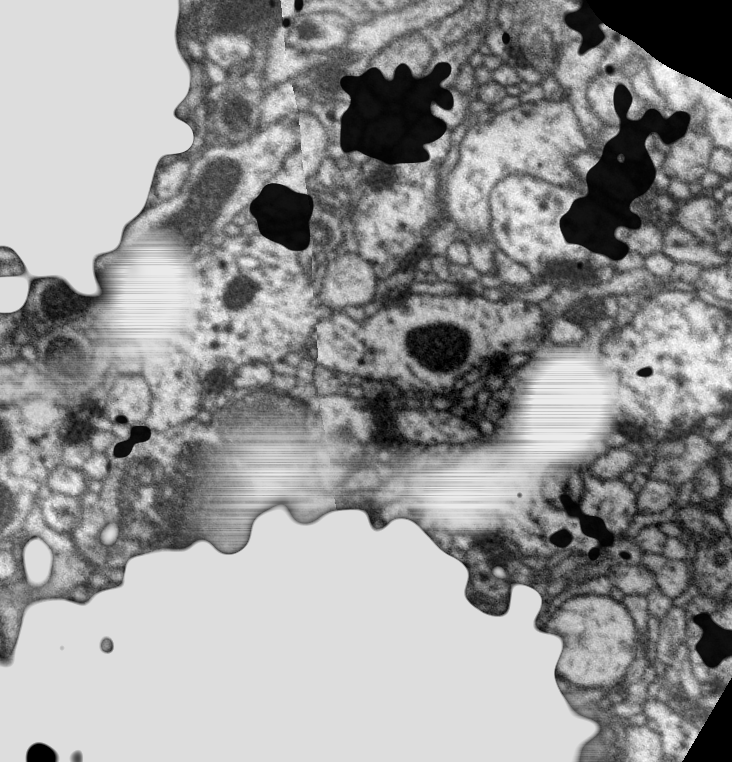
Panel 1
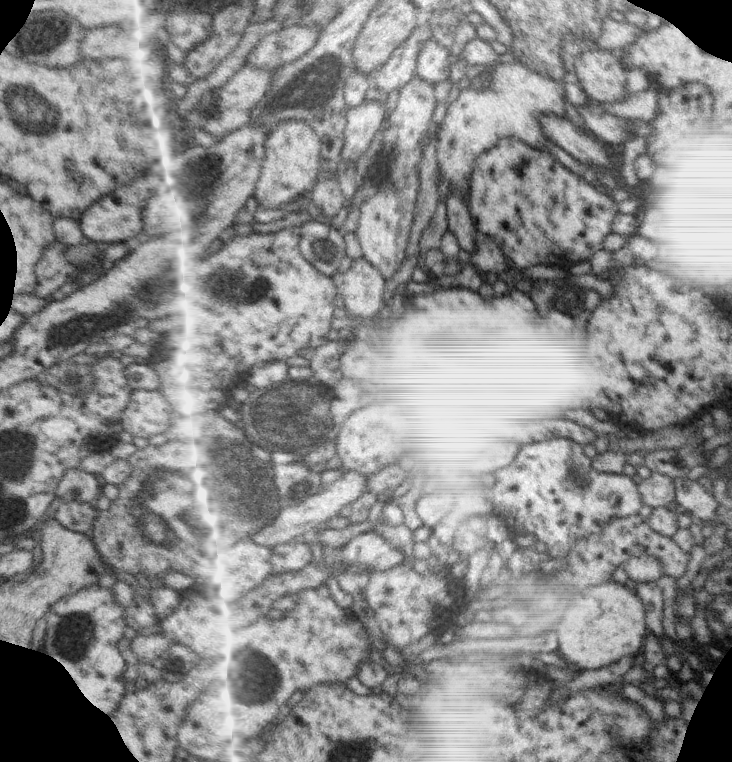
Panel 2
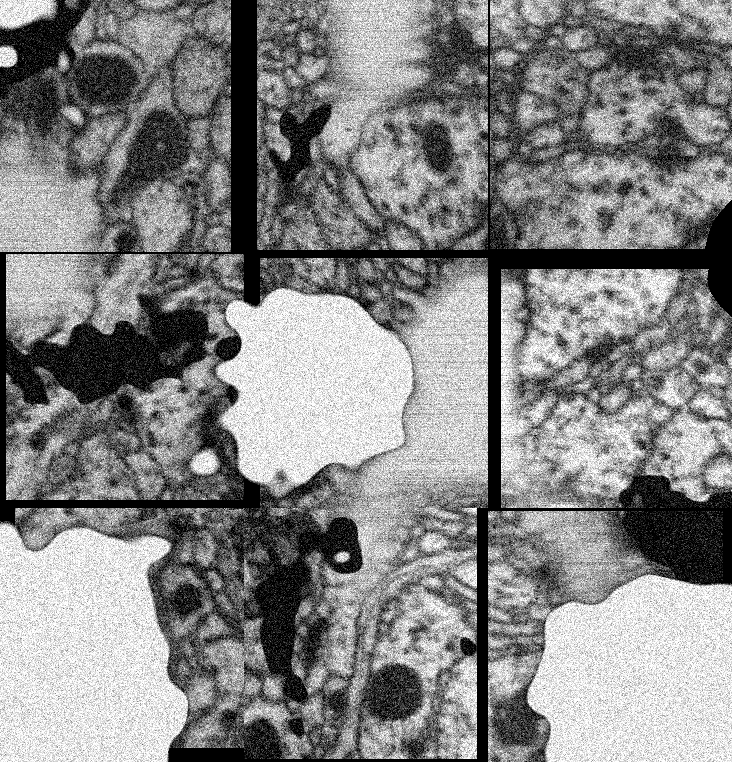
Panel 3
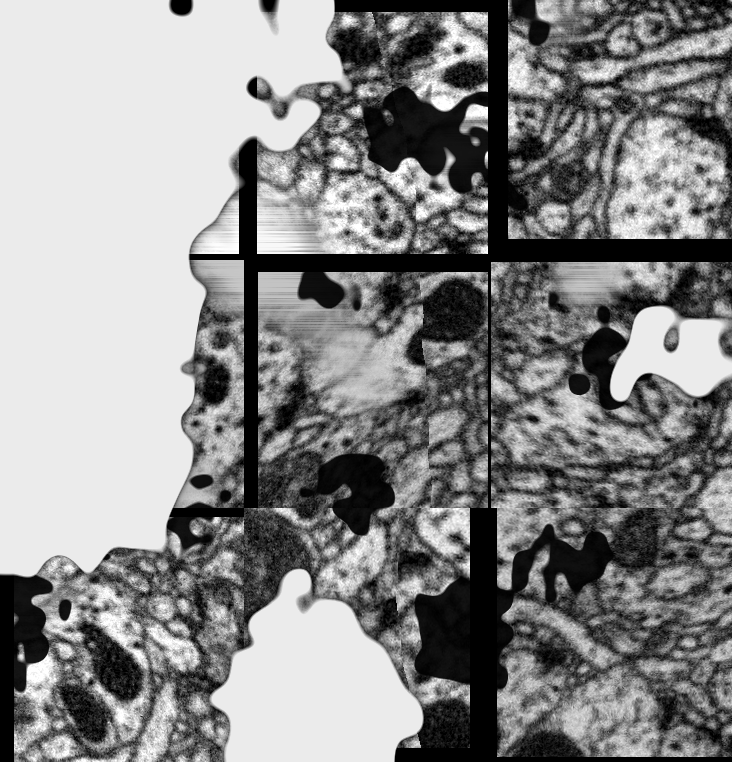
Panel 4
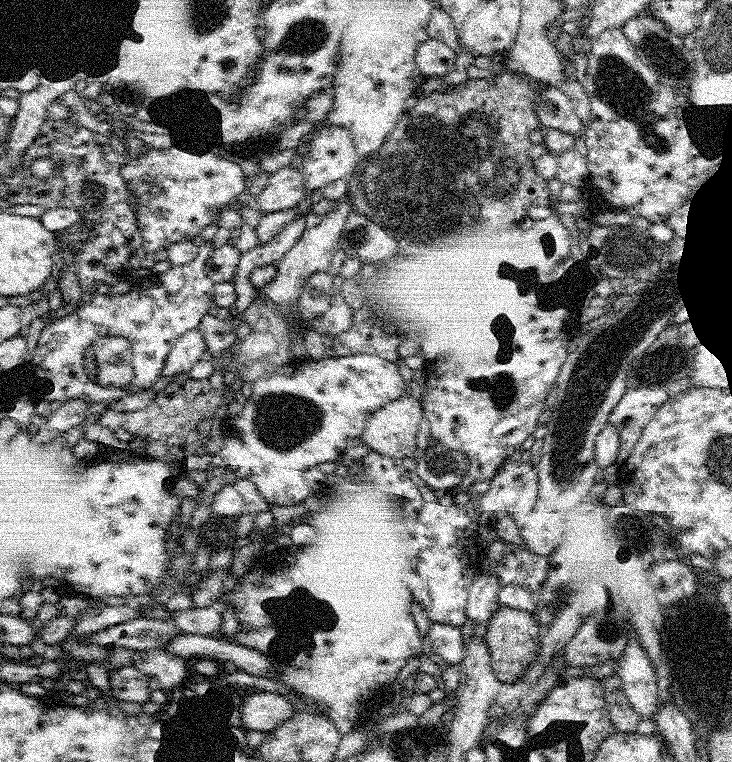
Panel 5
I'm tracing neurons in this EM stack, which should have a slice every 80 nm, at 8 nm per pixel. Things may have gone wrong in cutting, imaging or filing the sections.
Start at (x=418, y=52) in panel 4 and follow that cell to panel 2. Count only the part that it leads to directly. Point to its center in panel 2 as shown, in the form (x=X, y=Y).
(x=475, y=121)

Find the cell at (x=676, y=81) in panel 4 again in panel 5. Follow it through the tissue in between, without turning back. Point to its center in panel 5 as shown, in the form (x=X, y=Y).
(x=142, y=633)

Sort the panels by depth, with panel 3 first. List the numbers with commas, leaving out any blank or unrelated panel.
3, 2, 1, 5, 4

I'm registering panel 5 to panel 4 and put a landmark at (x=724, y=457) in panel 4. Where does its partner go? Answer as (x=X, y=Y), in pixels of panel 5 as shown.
(x=30, y=306)

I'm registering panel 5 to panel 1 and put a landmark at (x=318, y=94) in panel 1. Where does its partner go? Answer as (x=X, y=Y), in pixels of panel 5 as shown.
(x=562, y=579)

